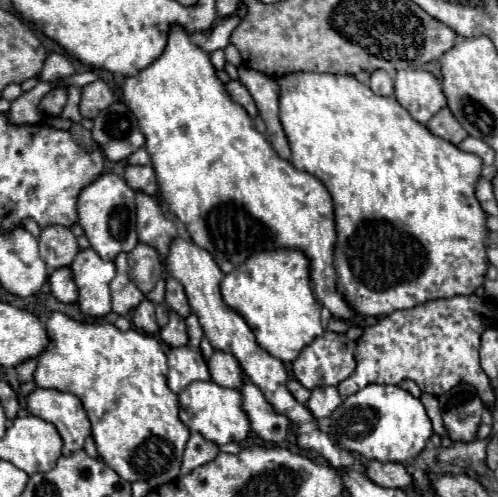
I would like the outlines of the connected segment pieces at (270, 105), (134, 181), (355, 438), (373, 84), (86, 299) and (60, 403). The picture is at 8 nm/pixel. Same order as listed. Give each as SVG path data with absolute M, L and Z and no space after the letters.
M240 65L238 73L240 73L240 83L250 91L252 99L256 101L256 107L266 123L266 131L274 151L282 159L290 159L290 147L278 119L278 99L280 99L278 83L260 71L248 69L246 65Z
M126 165L124 179L132 189L140 189L148 195L158 195L158 183L150 165Z
M366 385L362 391L346 397L342 405L334 409L330 415L330 437L346 451L356 453L364 459L374 459L374 461L396 461L406 465L410 459L414 459L428 443L432 437L432 423L424 411L424 405L420 399L412 397L408 391L396 387L396 385Z
M374 71L370 77L370 89L376 95L392 95L394 93L394 85L392 85L392 77L386 71Z
M94 249L80 251L70 265L78 285L78 307L86 317L102 319L112 311L110 281L116 275L112 261L102 261Z
M36 387L26 397L26 409L30 415L36 415L58 427L58 433L64 439L64 455L82 449L84 439L90 435L90 421L86 411L80 399L72 393Z

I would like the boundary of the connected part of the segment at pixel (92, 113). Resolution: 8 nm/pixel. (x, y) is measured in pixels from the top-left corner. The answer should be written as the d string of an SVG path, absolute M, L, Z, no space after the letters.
M94 81L90 85L82 87L82 97L80 97L80 113L86 119L94 119L100 111L110 107L114 103L114 91L102 81Z

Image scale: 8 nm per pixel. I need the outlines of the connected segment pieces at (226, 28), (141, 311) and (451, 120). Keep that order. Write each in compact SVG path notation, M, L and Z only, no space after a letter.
M234 15L234 17L226 17L222 19L210 33L208 41L204 45L200 45L200 49L204 49L206 53L212 53L216 49L224 49L228 43L230 43L230 35L234 31L234 27L240 23L240 19Z
M144 299L132 317L132 323L138 331L144 331L148 335L156 335L160 331L160 327L156 325L156 317L154 317L154 303L150 303L148 299Z
M448 107L440 109L440 111L426 123L426 127L428 127L434 135L438 135L438 137L450 141L452 145L458 145L458 143L468 135L466 129L456 121L456 117L452 115L452 111L450 111Z

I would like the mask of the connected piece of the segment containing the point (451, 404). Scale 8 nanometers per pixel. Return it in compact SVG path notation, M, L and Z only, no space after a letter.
M456 385L452 391L438 397L446 433L452 441L470 443L476 439L476 431L482 415L482 401L474 387Z

